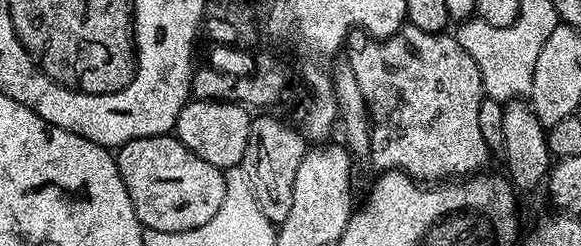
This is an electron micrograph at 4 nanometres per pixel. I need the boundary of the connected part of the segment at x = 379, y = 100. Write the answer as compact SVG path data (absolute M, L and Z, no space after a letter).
M409 26L394 32L389 38L380 40L369 37L363 30L356 29L350 33L344 47L344 57L351 64L351 72L355 72L355 80L359 80L359 92L363 92L363 100L368 113L372 115L370 129L371 167L374 171L399 170L403 174L422 184L441 184L446 180L464 180L478 172L484 171L485 161L491 158L487 144L483 144L483 136L479 133L479 104L484 95L484 86L480 80L479 67L471 56L463 50L456 36L449 32L432 34L419 28Z

